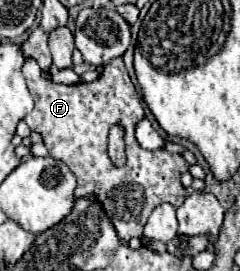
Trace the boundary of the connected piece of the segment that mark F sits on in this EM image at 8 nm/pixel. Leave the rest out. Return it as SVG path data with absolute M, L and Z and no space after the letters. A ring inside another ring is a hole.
M122 58L108 62L98 82L76 86L56 84L44 78L42 70L32 62L24 64L24 78L36 102L34 110L24 118L24 122L32 130L42 134L44 144L50 150L50 156L68 164L68 168L76 174L76 198L90 196L90 192L96 192L120 240L128 242L130 238L140 238L148 216L158 204L170 202L178 208L184 202L186 192L180 186L180 176L186 170L186 164L180 158L180 154L170 154L164 150L152 152L136 144L134 126L140 118L144 118L144 110L141 98L124 68ZM114 124L122 124L126 134L128 162L124 168L116 168L106 154L108 132Z

